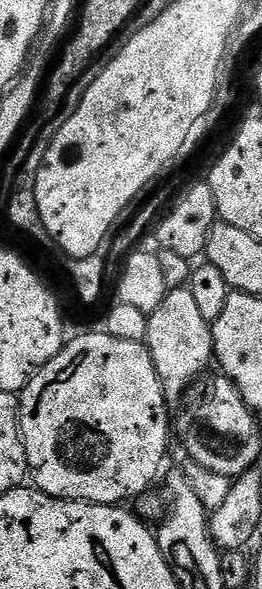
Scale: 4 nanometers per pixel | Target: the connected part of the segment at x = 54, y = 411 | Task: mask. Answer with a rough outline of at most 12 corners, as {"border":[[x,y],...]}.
{"border":[[83,334],[18,395],[34,489],[148,493],[169,403],[146,345]]}

